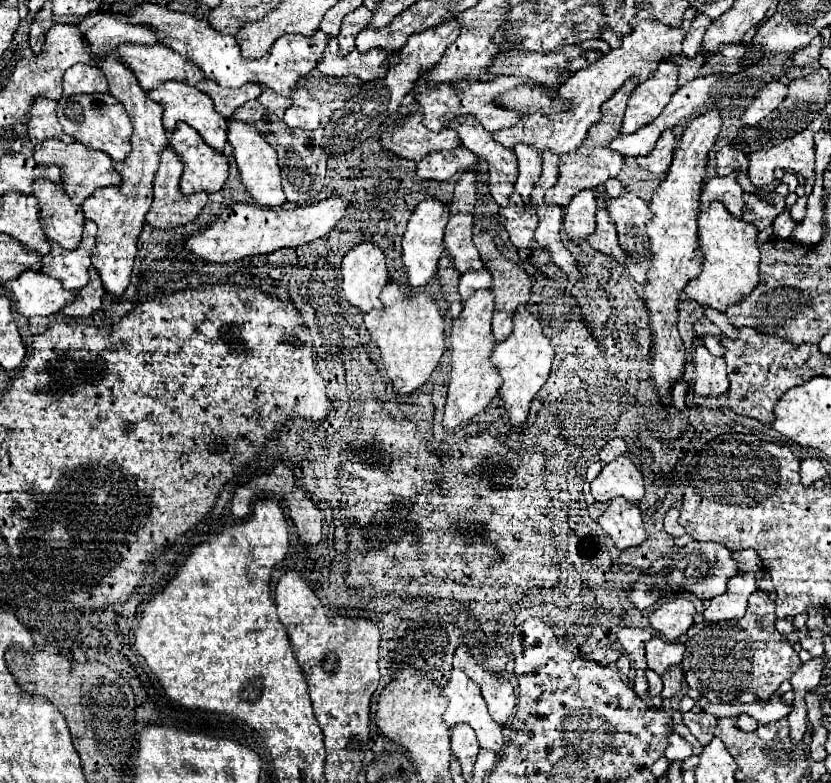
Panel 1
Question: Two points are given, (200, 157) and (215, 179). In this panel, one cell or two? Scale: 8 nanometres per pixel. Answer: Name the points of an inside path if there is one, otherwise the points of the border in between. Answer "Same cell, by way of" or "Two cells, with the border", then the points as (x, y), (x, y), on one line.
Same cell, by way of (208, 168)

